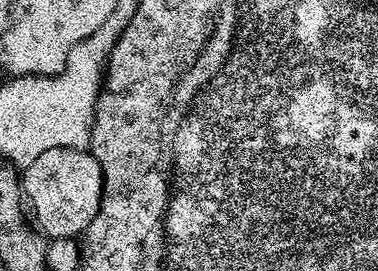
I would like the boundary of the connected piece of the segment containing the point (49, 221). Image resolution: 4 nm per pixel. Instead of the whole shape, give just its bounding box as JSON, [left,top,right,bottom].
[20,148,103,239]

